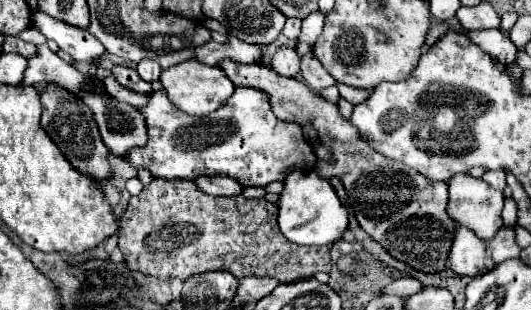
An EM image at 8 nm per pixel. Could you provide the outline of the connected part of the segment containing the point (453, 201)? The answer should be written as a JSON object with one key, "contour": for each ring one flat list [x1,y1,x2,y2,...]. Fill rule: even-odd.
{"contour":[[456,174,454,178,448,180,450,188,450,198,448,198,448,216,458,222,460,226,470,228,480,240,490,242,498,230,502,228,502,206,504,206,504,194,490,188,484,180,480,178,470,178,468,174]]}

